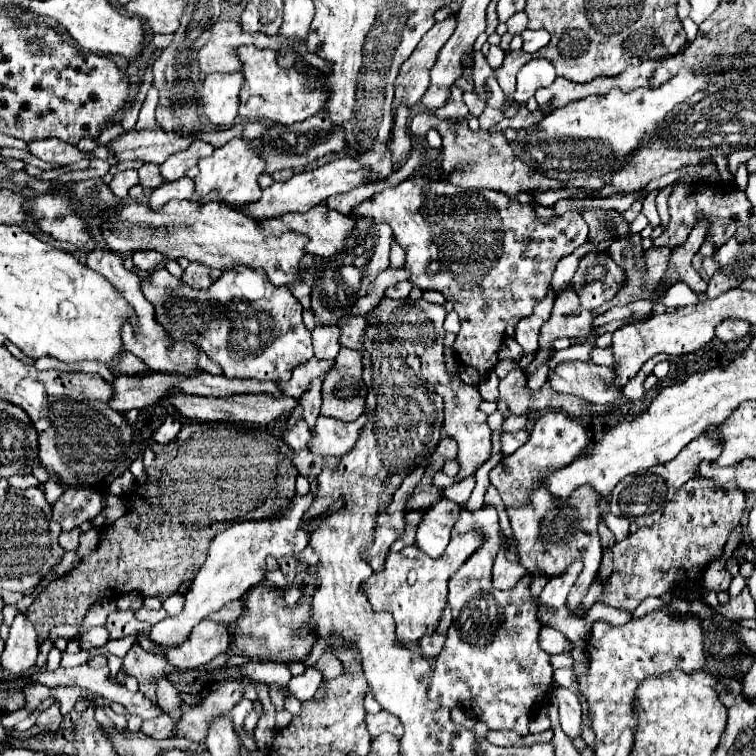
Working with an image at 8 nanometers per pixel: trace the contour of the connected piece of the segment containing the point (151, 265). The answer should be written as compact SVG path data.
M137 251L133 255L133 263L141 271L155 271L161 265L161 261L163 261L163 257L159 253L151 253L151 251Z

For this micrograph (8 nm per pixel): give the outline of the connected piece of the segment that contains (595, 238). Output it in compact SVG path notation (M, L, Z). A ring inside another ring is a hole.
M609 209L609 211L581 211L585 223L589 225L591 231L591 243L601 243L605 239L611 239L615 235L627 237L629 235L629 223L621 217L619 211Z

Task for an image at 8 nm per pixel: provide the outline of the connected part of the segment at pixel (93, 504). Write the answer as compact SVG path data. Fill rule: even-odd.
M67 487L65 493L51 505L53 519L63 531L81 527L85 521L95 519L101 513L103 495L87 487Z

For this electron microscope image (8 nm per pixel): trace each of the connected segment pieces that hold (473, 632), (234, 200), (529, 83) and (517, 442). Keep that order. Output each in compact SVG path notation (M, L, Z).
M463 503L463 513L453 529L459 533L479 529L487 541L451 575L449 607L453 611L453 623L445 649L435 659L429 697L447 709L465 709L489 729L515 730L527 735L533 715L531 701L541 701L543 705L553 687L549 653L539 649L539 609L527 589L527 577L511 593L503 593L491 585L491 565L501 545L497 509L493 505L483 503L479 515L473 515Z
M231 139L225 147L215 149L213 155L203 157L199 163L199 173L193 179L195 183L195 193L199 197L209 195L211 191L217 191L219 197L227 203L231 203L233 207L245 207L251 201L257 201L261 195L261 189L257 185L257 177L263 173L265 169L265 161L261 157L257 157L249 147L245 139Z
M531 59L527 65L523 65L517 73L517 91L513 99L517 103L527 103L537 89L549 87L555 81L555 67L547 59Z
M517 431L517 433L503 433L501 437L501 447L503 447L503 455L511 455L515 453L521 445L527 443L529 431Z

